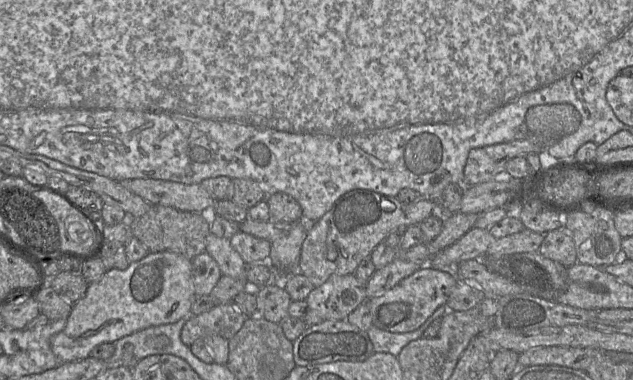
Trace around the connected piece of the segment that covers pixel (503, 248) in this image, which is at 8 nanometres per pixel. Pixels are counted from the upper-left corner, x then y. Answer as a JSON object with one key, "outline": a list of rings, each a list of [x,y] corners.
{"outline":[[[524,229],[521,232],[496,239],[485,255],[501,257],[514,253],[537,252],[544,241],[544,236],[544,234]]]}

